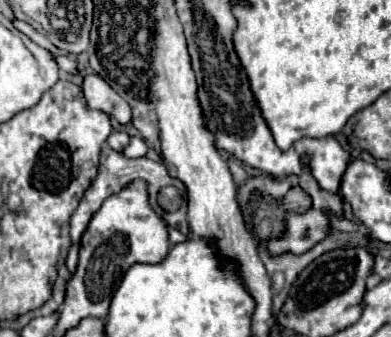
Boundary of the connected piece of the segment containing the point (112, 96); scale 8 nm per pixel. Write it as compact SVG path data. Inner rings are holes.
M98 74L86 76L82 82L82 90L90 108L104 110L108 116L112 116L120 124L130 122L130 106Z

